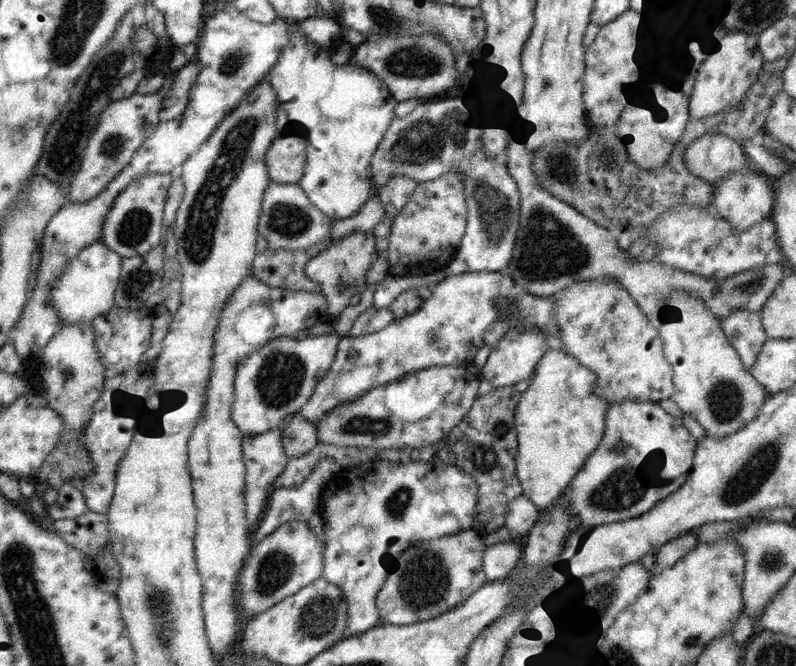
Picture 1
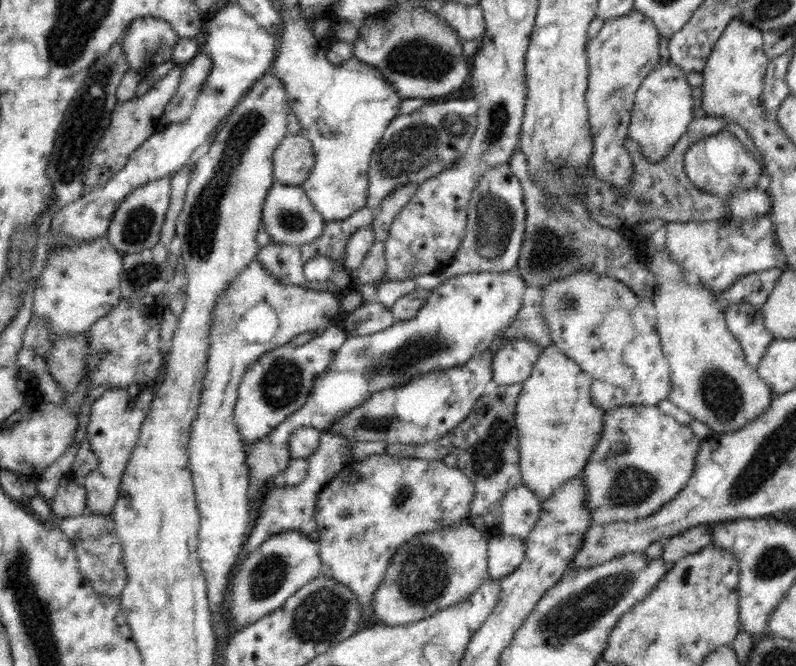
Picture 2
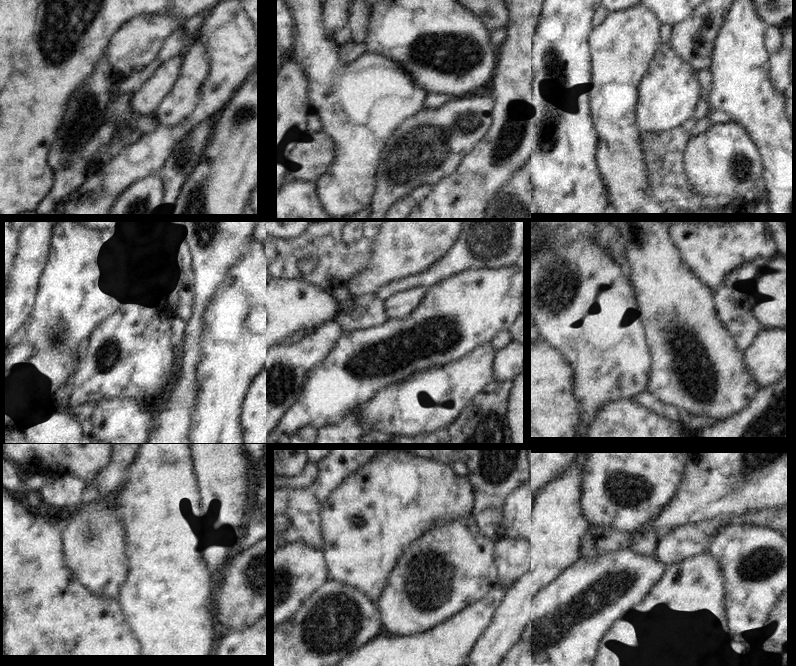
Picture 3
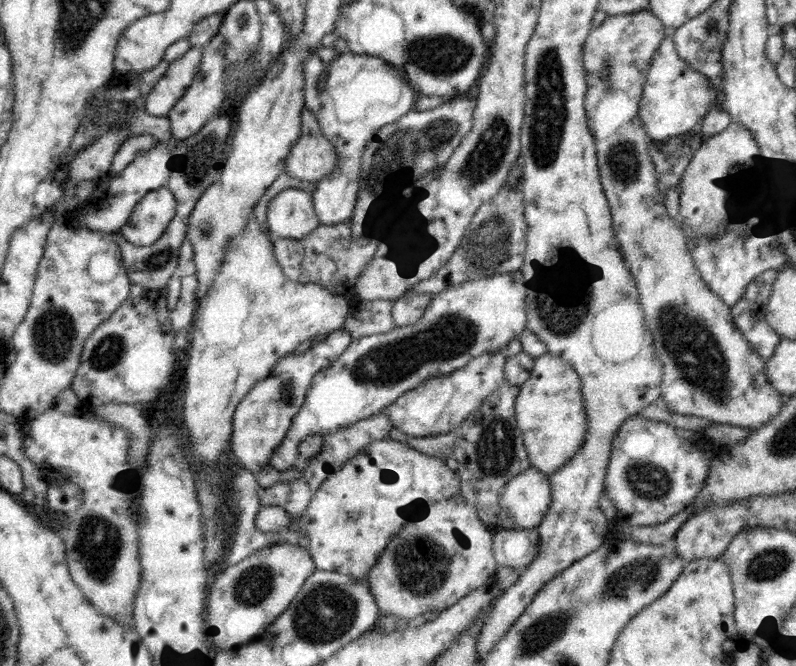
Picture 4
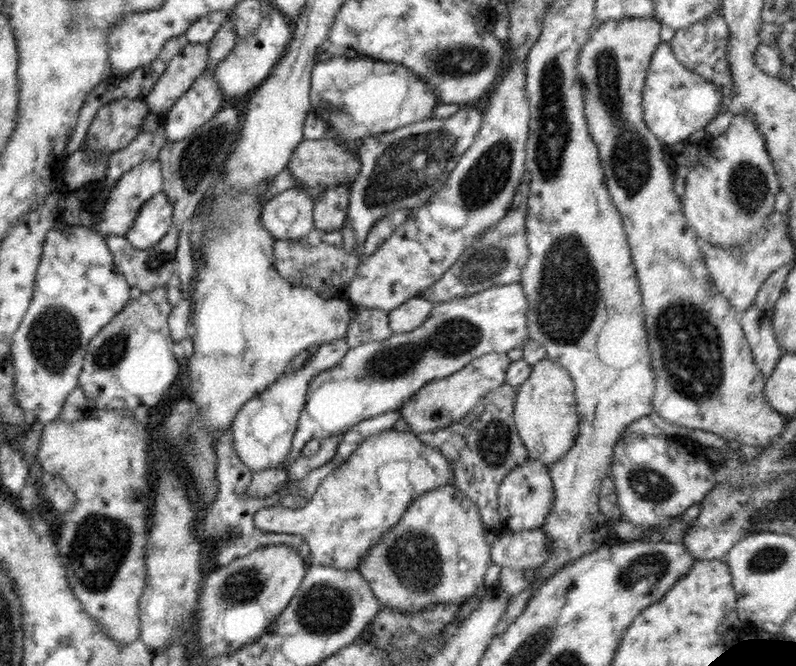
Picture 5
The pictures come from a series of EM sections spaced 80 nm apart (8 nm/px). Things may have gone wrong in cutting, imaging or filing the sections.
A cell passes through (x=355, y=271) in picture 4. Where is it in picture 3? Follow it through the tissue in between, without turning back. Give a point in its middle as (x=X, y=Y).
(x=338, y=261)

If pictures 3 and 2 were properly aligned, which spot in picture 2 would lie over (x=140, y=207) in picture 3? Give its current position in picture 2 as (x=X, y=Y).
(x=148, y=217)

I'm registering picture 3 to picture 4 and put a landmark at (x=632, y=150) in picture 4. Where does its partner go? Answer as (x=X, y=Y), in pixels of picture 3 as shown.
(x=632, y=141)

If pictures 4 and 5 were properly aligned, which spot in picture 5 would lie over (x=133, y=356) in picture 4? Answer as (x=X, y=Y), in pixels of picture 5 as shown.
(x=132, y=360)

